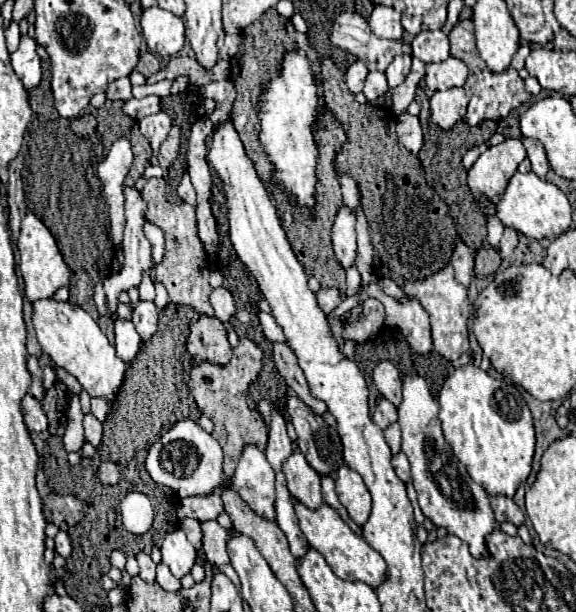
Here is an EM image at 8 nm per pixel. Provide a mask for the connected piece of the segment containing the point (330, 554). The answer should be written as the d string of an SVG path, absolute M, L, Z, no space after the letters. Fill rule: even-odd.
M295 501L295 513L299 517L301 531L305 533L309 545L325 557L325 561L329 563L329 567L333 569L333 573L337 577L341 577L345 581L361 581L373 589L377 589L387 579L387 565L385 565L383 557L375 549L371 549L365 539L357 537L349 529L349 525L327 503L323 503L319 509L311 511Z

